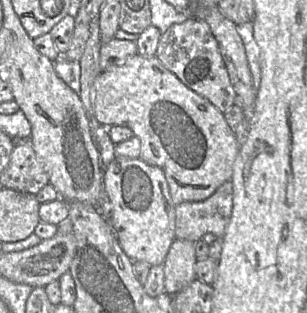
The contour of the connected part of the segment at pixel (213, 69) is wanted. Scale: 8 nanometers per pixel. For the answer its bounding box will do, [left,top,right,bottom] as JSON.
[156,17,237,114]

